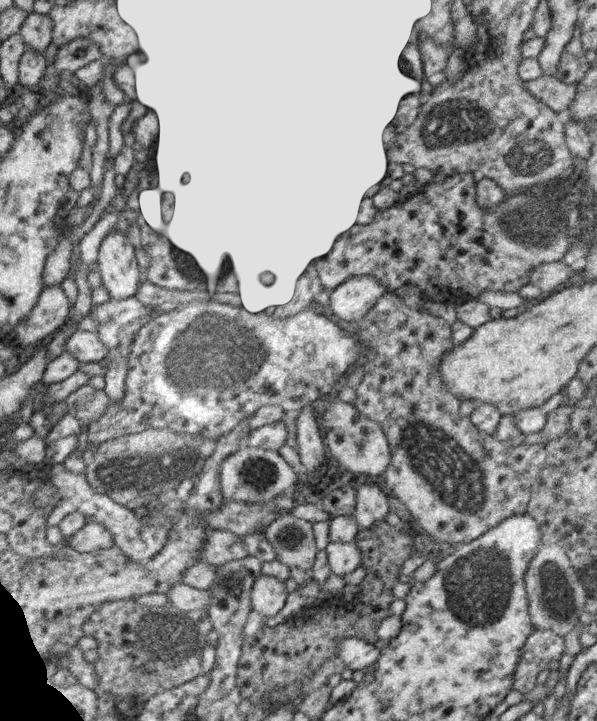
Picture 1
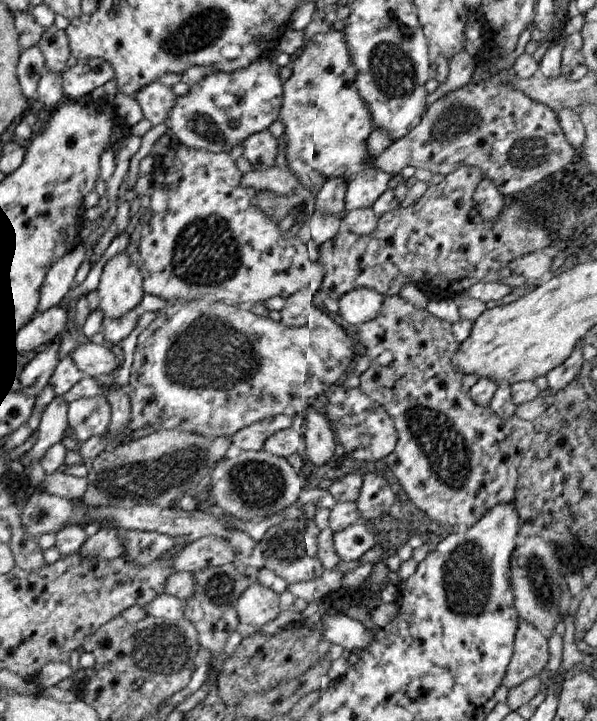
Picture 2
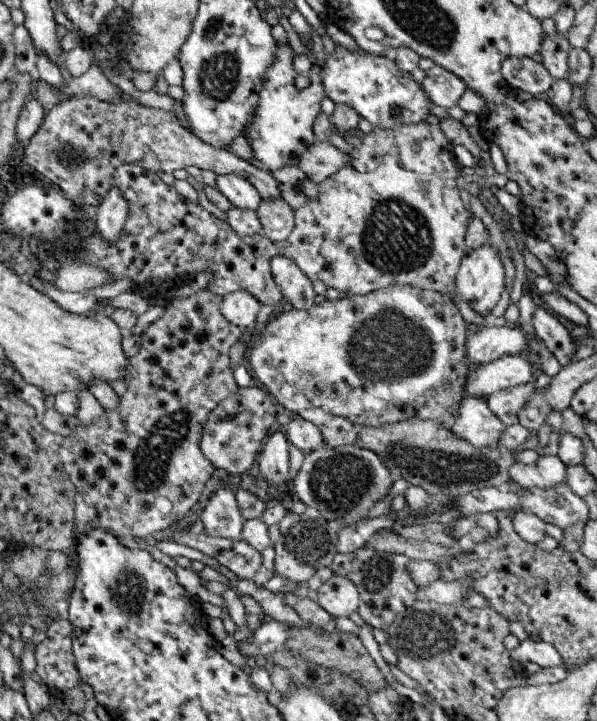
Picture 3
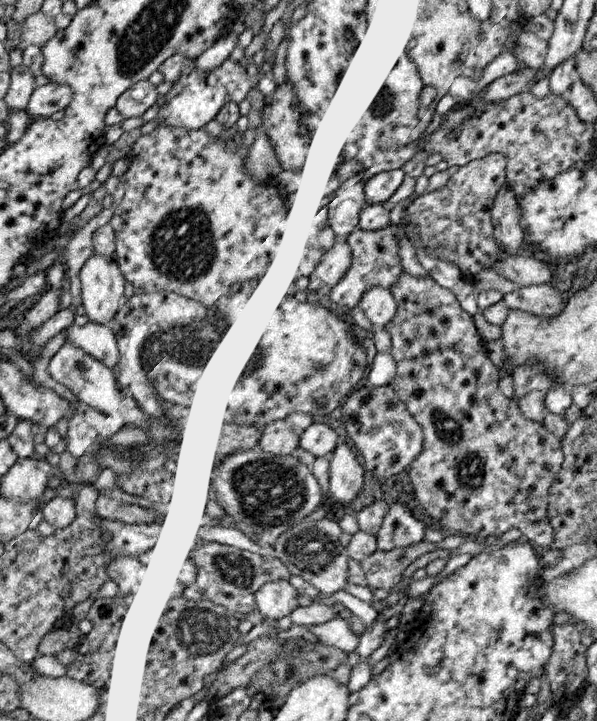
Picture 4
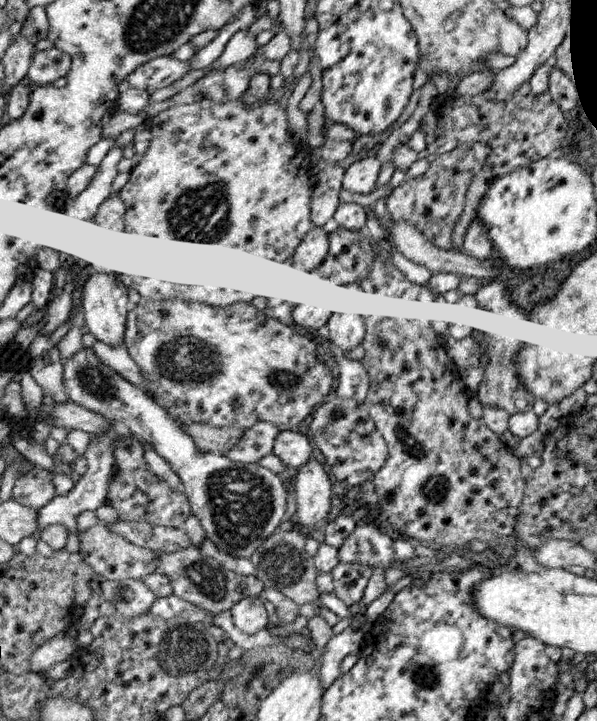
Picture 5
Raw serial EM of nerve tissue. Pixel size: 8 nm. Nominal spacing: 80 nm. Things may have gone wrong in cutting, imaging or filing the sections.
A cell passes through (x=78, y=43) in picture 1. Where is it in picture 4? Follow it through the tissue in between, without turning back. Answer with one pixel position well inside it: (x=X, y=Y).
(x=51, y=98)

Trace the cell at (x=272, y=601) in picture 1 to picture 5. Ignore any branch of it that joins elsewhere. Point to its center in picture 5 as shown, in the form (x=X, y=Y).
(x=250, y=616)

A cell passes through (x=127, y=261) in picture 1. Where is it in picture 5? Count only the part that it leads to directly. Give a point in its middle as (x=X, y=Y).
(x=105, y=300)

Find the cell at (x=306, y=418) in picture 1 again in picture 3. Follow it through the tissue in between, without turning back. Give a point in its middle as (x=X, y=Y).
(x=273, y=459)

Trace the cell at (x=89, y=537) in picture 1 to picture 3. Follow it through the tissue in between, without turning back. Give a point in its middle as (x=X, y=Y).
(x=478, y=528)

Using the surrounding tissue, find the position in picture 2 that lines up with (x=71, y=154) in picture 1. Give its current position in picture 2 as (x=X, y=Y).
(x=85, y=169)

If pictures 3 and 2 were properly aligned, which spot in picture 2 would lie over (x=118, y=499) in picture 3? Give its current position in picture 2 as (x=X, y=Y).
(x=472, y=487)

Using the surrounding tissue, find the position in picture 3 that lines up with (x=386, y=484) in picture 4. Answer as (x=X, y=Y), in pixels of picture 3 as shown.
(x=237, y=478)

